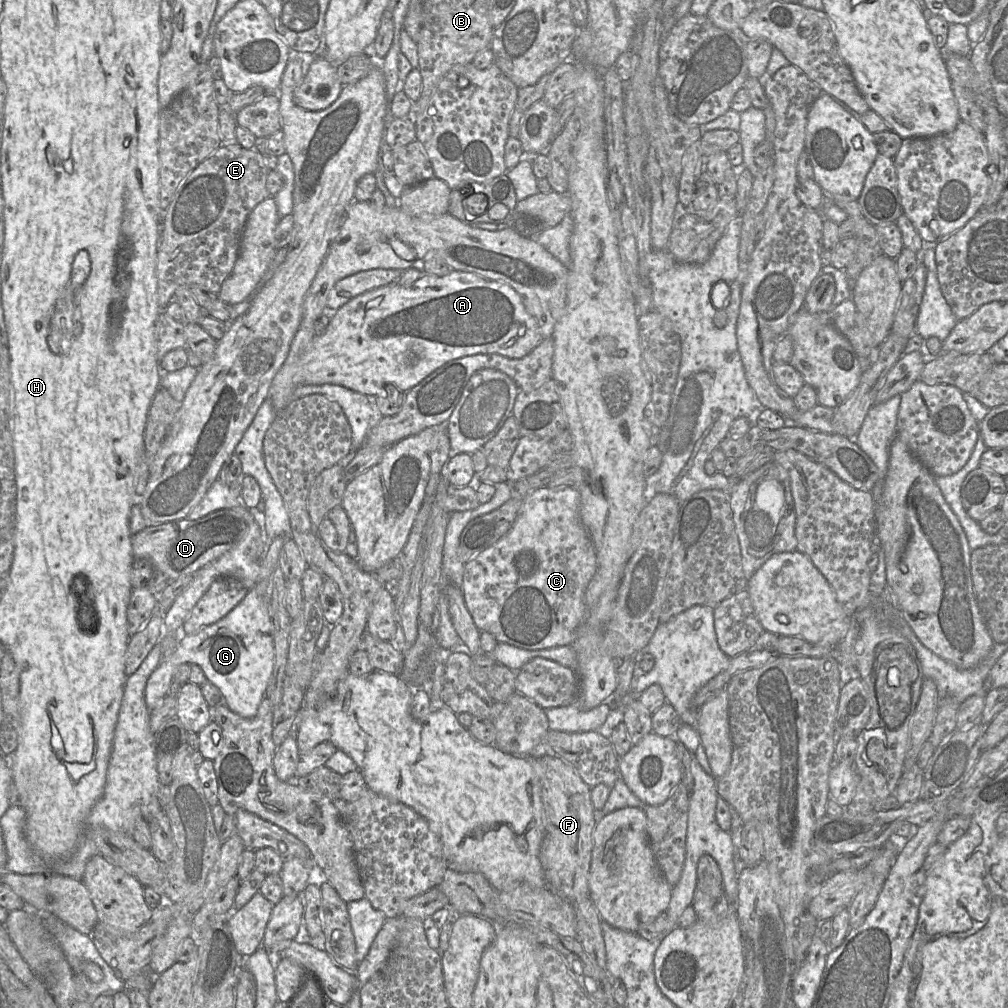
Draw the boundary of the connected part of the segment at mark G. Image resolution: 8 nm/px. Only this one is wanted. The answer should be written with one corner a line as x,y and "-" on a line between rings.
286,537
267,538
265,540
264,558
262,561
259,581
251,588
245,598
227,616
218,622
207,626
194,635
187,635
179,644
177,650
169,659
163,659
150,675
146,689
145,701
151,711
157,708
168,694
173,675
183,663
197,664
202,668
207,681
216,685
221,691
224,703
231,711
244,718
256,716
262,700
266,697
266,689
274,669
273,627
270,618
270,590
273,571
278,566
279,554

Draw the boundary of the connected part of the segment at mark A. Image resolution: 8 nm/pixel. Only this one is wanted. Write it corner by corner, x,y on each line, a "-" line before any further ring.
451,270
445,276
424,273
410,286
402,286
394,282
358,295
338,309
331,317
325,333
321,336
315,336
310,345
301,354
295,366
293,382
297,386
336,384
362,393
370,398
375,398
382,394
388,387
396,387
406,393
436,369
452,360
475,354
499,354
511,359
519,359
529,354
542,340
538,322
527,311
521,296
508,284
485,279
474,273
457,270

